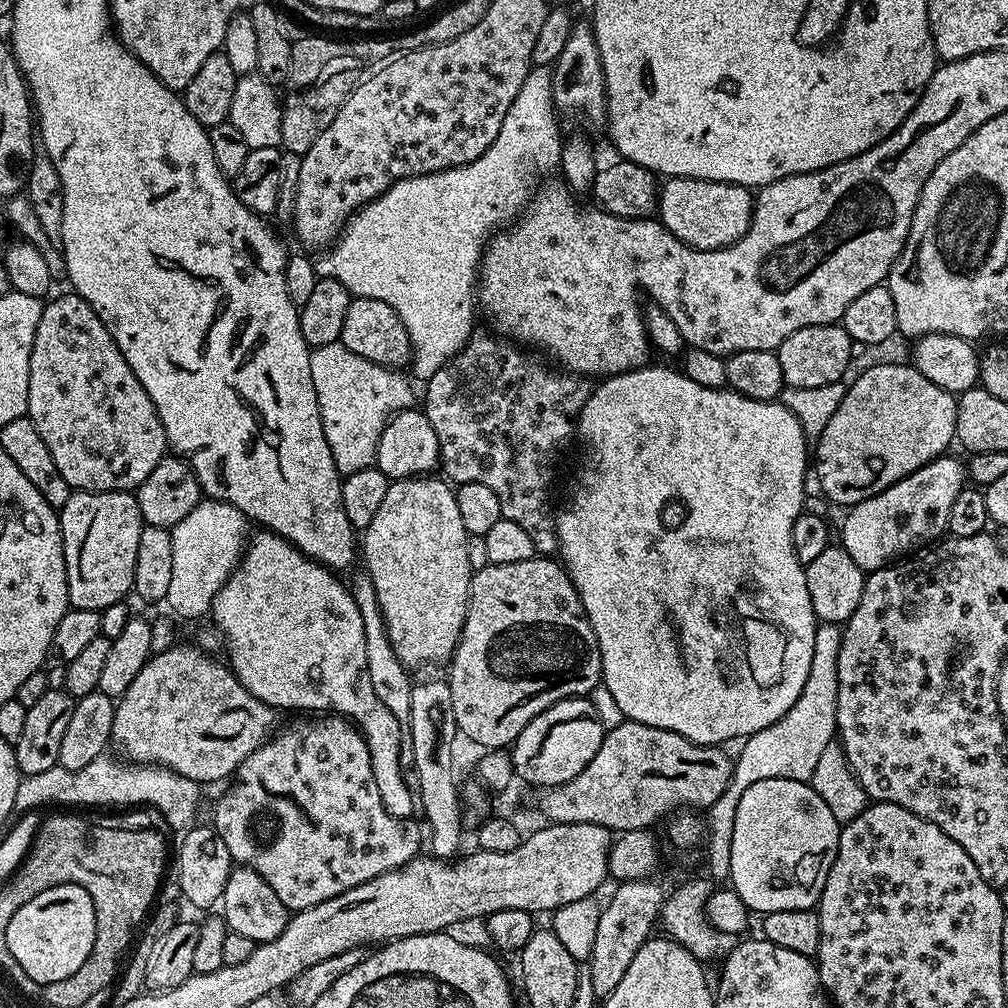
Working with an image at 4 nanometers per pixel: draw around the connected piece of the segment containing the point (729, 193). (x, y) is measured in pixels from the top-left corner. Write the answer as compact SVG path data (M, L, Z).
M673 176L659 185L658 219L674 238L700 252L729 248L746 234L752 221L754 196L740 184Z

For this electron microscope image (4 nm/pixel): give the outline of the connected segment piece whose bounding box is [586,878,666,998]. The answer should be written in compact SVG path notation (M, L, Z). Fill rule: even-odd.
M652 878L623 881L617 887L620 889L609 898L608 905L606 902L600 909L598 934L595 935L592 955L586 961L586 971L598 998L614 994L630 962L634 962L634 954L638 954L638 950L642 950L644 943L653 935L652 927L657 927L666 895L663 886L654 881Z

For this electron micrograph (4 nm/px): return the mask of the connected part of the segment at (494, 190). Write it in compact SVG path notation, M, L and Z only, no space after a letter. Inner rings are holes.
M533 67L532 71L528 73L526 82L522 82L522 90L518 90L518 98L514 98L510 110L506 110L506 118L502 121L502 130L498 130L498 138L486 150L486 154L482 154L482 158L457 168L442 170L434 174L411 176L405 180L398 181L397 184L391 184L377 200L371 200L365 208L361 208L352 217L350 226L344 229L340 239L321 255L325 255L321 260L317 259L315 261L316 273L319 277L342 282L353 297L377 298L378 301L386 302L395 310L399 318L402 319L403 325L406 326L407 334L410 336L412 367L414 366L414 372L421 380L427 380L432 377L450 358L456 356L468 344L469 338L475 331L474 310L476 311L478 304L476 291L478 288L480 257L484 255L484 249L488 247L488 241L492 239L497 230L511 225L516 217L527 208L529 200L538 191L538 185L545 178L548 178L543 178L543 176L548 176L551 172L555 173L559 169L562 135L560 136L560 128L556 125L556 119L558 119L558 113L555 104L552 103L552 68Z

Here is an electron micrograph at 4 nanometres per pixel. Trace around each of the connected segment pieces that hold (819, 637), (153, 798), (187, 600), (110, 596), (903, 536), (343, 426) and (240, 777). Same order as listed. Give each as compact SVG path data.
M821 623L814 634L814 655L810 658L810 675L806 677L806 686L802 686L802 694L798 694L798 702L778 718L766 730L758 730L747 737L740 748L740 757L735 757L732 765L732 777L718 802L714 802L706 810L706 849L708 848L707 875L713 881L724 882L730 877L730 842L734 842L734 814L738 814L738 801L742 794L754 786L754 782L762 782L762 778L790 778L791 780L811 781L814 769L818 767L818 758L826 746L834 742L836 731L836 715L838 714L838 650L844 637L841 625Z
M111 755L94 758L94 762L82 766L82 770L66 770L57 766L42 774L24 776L18 786L18 794L14 794L15 811L21 814L40 810L43 804L97 804L100 808L108 808L111 804L120 808L127 804L149 804L164 815L165 822L172 828L187 830L197 823L201 785L180 776L171 768L161 768L159 764L137 764Z
M211 498L201 499L200 504L170 530L174 542L174 571L170 573L170 590L166 590L167 607L211 613L218 590L222 590L244 555L250 536L248 527L248 517L233 504Z
M73 491L72 497L64 508L59 509L58 515L66 558L69 605L100 613L106 606L114 606L114 602L124 600L132 592L134 561L138 559L138 538L145 525L135 495L132 492Z
M952 454L939 456L914 470L914 474L894 482L894 486L882 490L882 494L874 494L874 498L851 505L845 511L848 513L840 532L838 528L839 543L866 574L887 568L889 564L923 549L929 542L939 541L948 532L954 498L958 498L965 486L965 465L961 461L959 464Z
M339 342L311 349L310 378L314 378L314 394L318 394L318 414L322 418L326 442L330 442L330 454L334 454L334 466L340 471L341 477L373 467L376 463L378 438L382 438L382 430L388 425L388 419L417 403L417 393L416 396L412 393L412 384L404 374L395 368L378 366L378 362L358 358L358 354L346 350L346 346Z
M324 714L319 718L304 718L301 724L292 724L289 728L281 727L279 731L275 733L268 741L266 741L261 748L254 750L250 754L250 758L246 758L236 769L234 773L234 781L236 785L221 798L216 804L216 821L214 821L214 827L217 834L222 838L222 842L226 842L226 850L230 850L233 861L237 865L245 868L252 868L258 874L262 874L262 878L266 878L266 882L270 886L270 890L274 890L274 894L278 894L278 898L282 901L282 906L286 906L293 913L301 912L306 910L310 906L318 906L322 902L326 902L330 898L334 898L338 894L342 894L346 890L350 890L354 886L362 886L362 882L370 882L370 878L378 878L378 874L386 874L390 870L394 870L398 866L402 866L406 862L410 862L415 856L421 855L422 848L420 848L420 832L422 836L422 828L415 824L415 819L412 818L401 818L398 816L391 816L386 810L386 806L382 806L382 798L378 798L378 786L374 786L374 770L372 769L372 763L370 762L370 750L366 746L363 736L360 735L360 729L356 727L353 721L339 715L339 714Z

